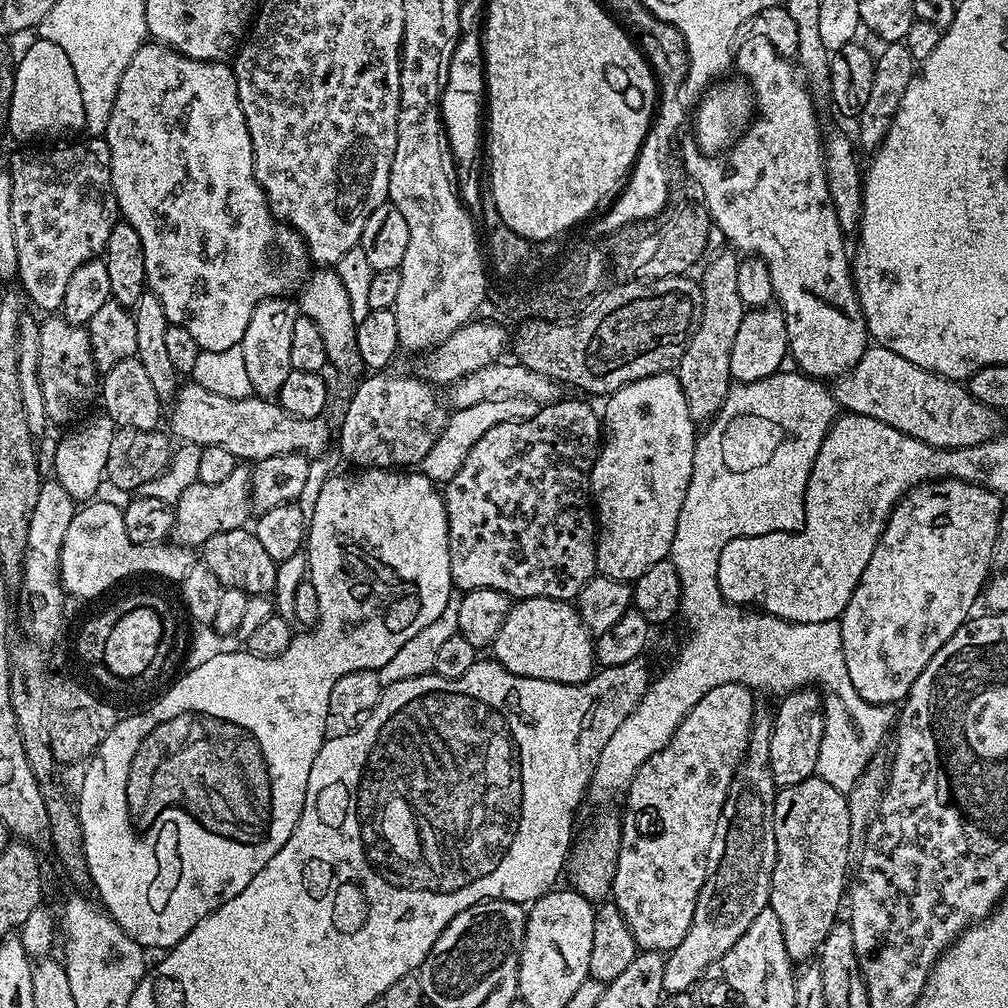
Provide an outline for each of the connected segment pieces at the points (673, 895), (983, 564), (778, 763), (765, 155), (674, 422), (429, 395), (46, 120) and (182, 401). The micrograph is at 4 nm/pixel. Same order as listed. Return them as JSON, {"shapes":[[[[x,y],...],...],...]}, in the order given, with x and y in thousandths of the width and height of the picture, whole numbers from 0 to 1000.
{"shapes":[[[[727,677],[708,681],[708,685],[696,688],[681,712],[677,712],[665,736],[641,752],[629,772],[623,775],[618,791],[613,859],[609,863],[605,889],[617,911],[621,911],[632,941],[662,946],[681,931],[685,915],[688,915],[688,899],[702,870],[702,855],[712,833],[710,821],[714,817],[714,805],[730,761],[742,743],[747,705],[746,687],[740,680]]],[[[922,476],[920,480],[910,480],[889,500],[889,505],[883,510],[875,530],[871,534],[871,542],[867,542],[867,550],[863,550],[863,558],[859,558],[859,565],[855,565],[855,573],[843,589],[843,597],[839,605],[833,611],[833,628],[835,629],[835,649],[839,653],[839,665],[843,668],[843,677],[847,677],[847,685],[859,696],[864,698],[892,699],[901,690],[901,687],[907,681],[911,669],[919,665],[923,653],[938,641],[938,637],[953,621],[957,615],[965,610],[964,602],[970,599],[974,588],[982,574],[984,563],[984,547],[990,530],[990,518],[992,517],[992,505],[994,496],[987,488],[970,480],[959,480],[957,476]]],[[[809,682],[792,683],[789,687],[781,688],[775,694],[778,695],[768,702],[764,728],[764,768],[771,783],[783,782],[810,769],[818,712],[817,696]]],[[[742,36],[729,45],[728,48],[728,67],[737,78],[741,79],[743,87],[746,89],[748,96],[749,118],[746,122],[734,132],[732,138],[725,145],[718,148],[717,151],[709,153],[699,153],[691,148],[689,138],[683,137],[679,143],[679,156],[677,162],[679,170],[688,182],[694,186],[696,201],[706,213],[708,226],[711,231],[715,230],[723,238],[727,247],[733,248],[738,252],[749,252],[758,258],[763,265],[764,278],[767,281],[767,295],[769,301],[773,303],[776,312],[780,315],[780,331],[782,332],[782,348],[785,356],[790,356],[789,364],[797,369],[800,373],[807,375],[828,375],[836,373],[841,366],[846,365],[855,355],[857,346],[862,344],[863,334],[861,325],[857,321],[857,313],[853,310],[853,299],[849,297],[849,288],[845,281],[845,268],[843,265],[843,250],[837,247],[837,238],[839,231],[831,224],[831,212],[827,208],[827,200],[823,196],[821,188],[821,178],[817,168],[817,139],[815,131],[813,135],[813,119],[810,116],[810,103],[807,92],[800,82],[799,76],[792,70],[791,64],[785,59],[777,60],[770,53],[770,48],[758,36]]],[[[654,369],[633,379],[625,379],[606,390],[601,400],[599,409],[597,405],[598,433],[587,463],[585,489],[593,521],[591,565],[596,571],[629,577],[641,569],[649,558],[664,555],[673,510],[677,510],[677,498],[681,498],[681,486],[688,466],[692,421],[681,403],[681,391],[677,391],[675,376],[667,369]]],[[[377,367],[372,371],[365,371],[365,374],[354,383],[349,389],[349,394],[345,397],[345,406],[341,409],[341,418],[337,421],[337,429],[335,425],[335,437],[337,433],[337,448],[346,456],[346,461],[352,462],[354,465],[359,464],[384,464],[386,466],[401,466],[406,462],[416,461],[424,454],[427,446],[431,442],[431,438],[438,431],[438,427],[444,421],[444,415],[446,412],[445,406],[442,404],[441,398],[433,394],[434,386],[430,384],[426,378],[413,373],[400,373],[397,369],[389,369],[390,367]]],[[[33,40],[14,63],[7,130],[14,138],[24,139],[20,141],[60,141],[74,136],[83,131],[85,117],[77,73],[73,73],[73,65],[62,46],[49,40]]],[[[193,379],[180,380],[175,392],[169,398],[171,410],[166,410],[165,421],[171,424],[173,432],[183,440],[193,440],[207,444],[220,442],[228,446],[235,457],[255,458],[272,451],[298,449],[305,454],[320,453],[325,448],[325,436],[331,429],[325,426],[324,416],[296,415],[288,411],[277,400],[266,395],[233,397],[220,395]]]]}

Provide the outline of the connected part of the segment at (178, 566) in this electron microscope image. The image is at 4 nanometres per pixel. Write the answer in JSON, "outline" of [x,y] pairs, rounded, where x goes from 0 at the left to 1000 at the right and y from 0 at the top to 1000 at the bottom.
{"outline":[[[88,497],[75,507],[65,524],[62,536],[59,562],[62,578],[68,590],[93,593],[111,582],[117,575],[133,569],[153,569],[171,575],[175,579],[185,571],[188,562],[196,559],[195,549],[181,540],[137,540],[130,538],[125,529],[122,505],[101,497]]]}

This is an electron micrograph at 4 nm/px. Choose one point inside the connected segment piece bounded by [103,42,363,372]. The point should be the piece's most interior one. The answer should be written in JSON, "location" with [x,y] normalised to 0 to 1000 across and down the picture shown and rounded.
{"location":[179,152]}

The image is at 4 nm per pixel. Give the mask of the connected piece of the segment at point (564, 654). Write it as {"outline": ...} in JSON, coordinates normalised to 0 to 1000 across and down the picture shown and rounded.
{"outline":[[[541,591],[513,594],[505,602],[502,617],[498,617],[498,625],[494,625],[486,647],[492,658],[506,665],[506,669],[542,677],[576,679],[588,671],[592,662],[589,632],[570,602],[563,595]]]}

